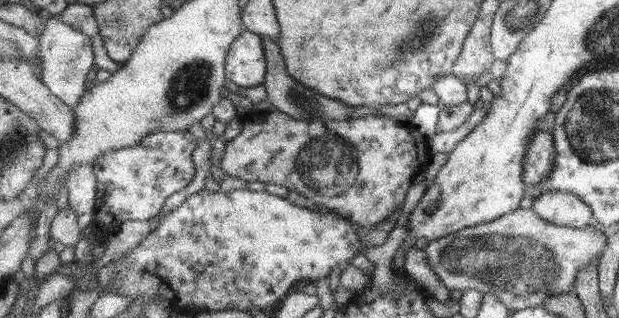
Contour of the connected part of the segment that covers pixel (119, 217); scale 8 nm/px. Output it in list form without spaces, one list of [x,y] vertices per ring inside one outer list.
[[[156,131],[147,136],[135,148],[123,148],[115,152],[107,152],[94,161],[94,173],[98,180],[97,207],[95,219],[104,225],[102,238],[108,241],[109,235],[120,230],[120,227],[131,220],[149,220],[158,216],[167,199],[189,187],[195,177],[193,151],[197,149],[195,135],[187,131]]]

